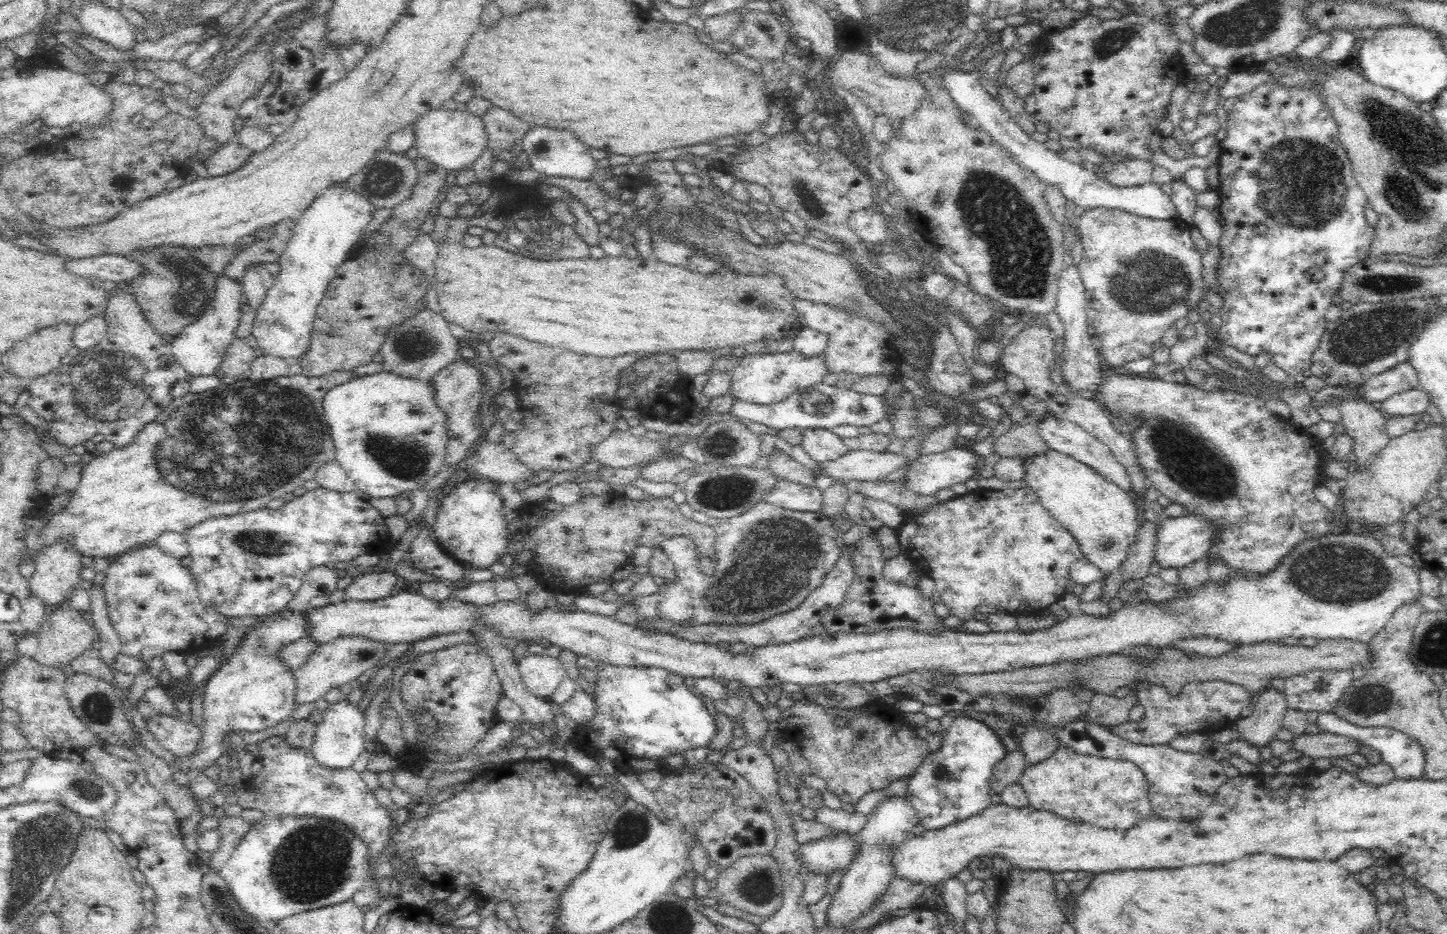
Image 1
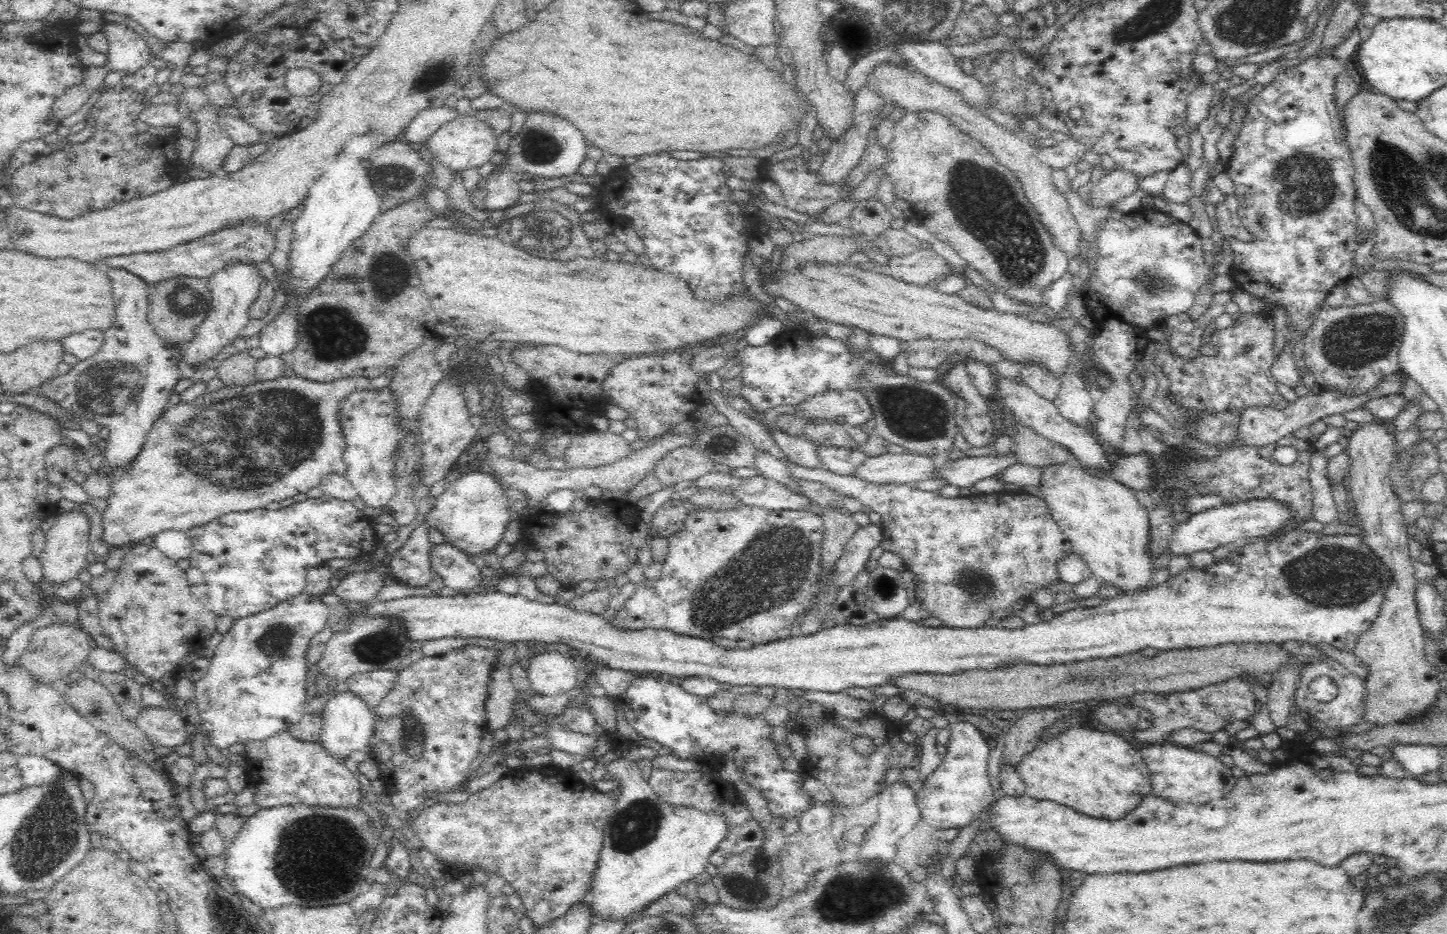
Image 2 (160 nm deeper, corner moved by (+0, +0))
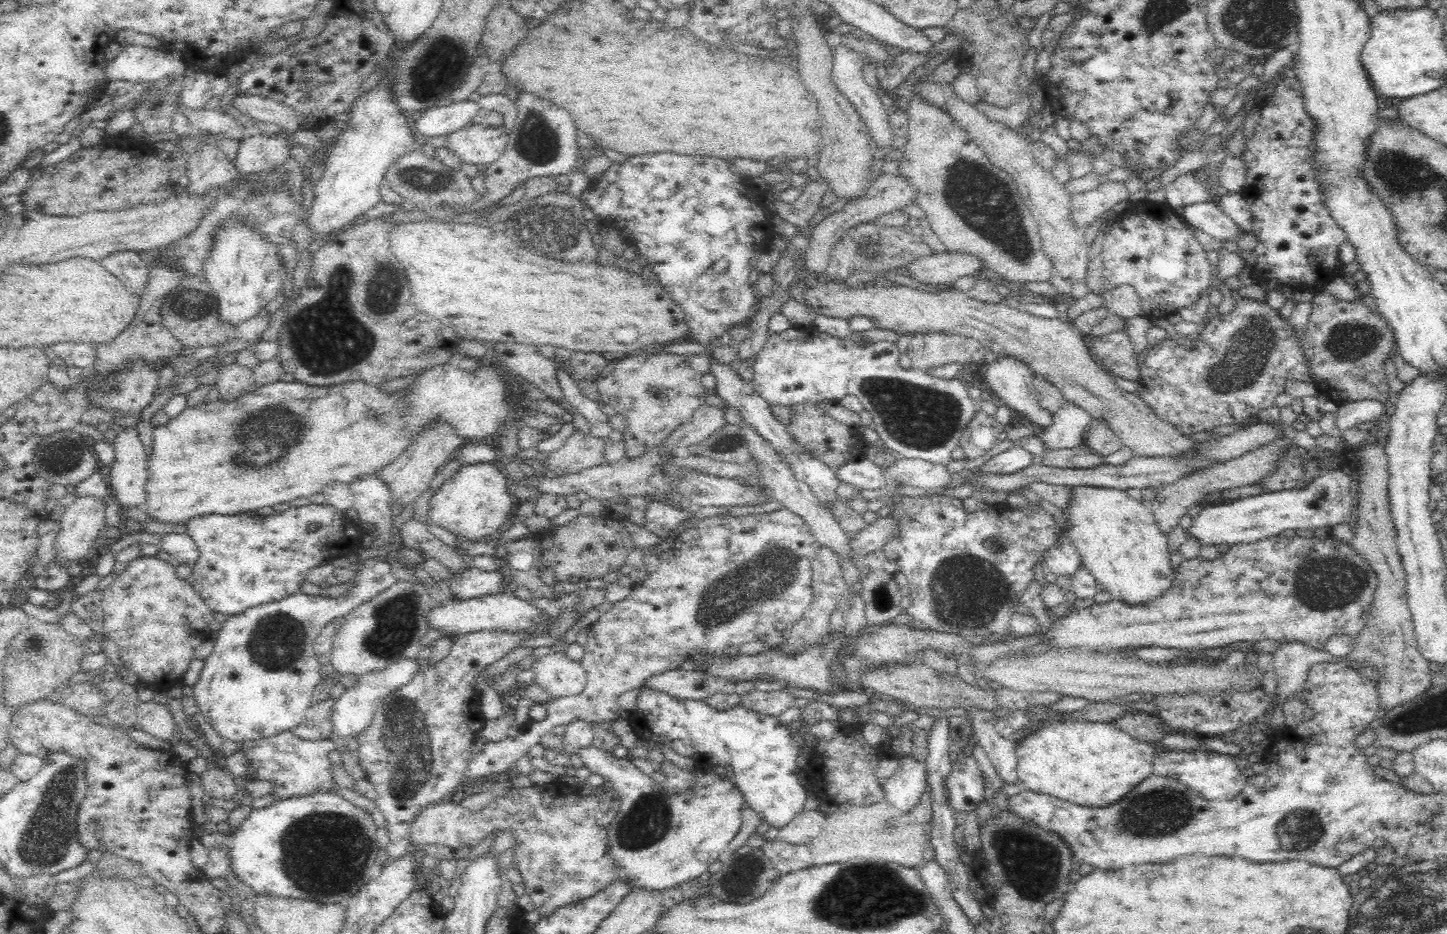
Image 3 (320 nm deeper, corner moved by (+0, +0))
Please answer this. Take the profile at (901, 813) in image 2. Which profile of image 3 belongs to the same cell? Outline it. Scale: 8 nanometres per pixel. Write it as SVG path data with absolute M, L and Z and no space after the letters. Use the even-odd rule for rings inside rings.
M912 754L903 755L898 760L894 774L882 781L884 801L900 812L914 808L921 795L928 788L927 766Z

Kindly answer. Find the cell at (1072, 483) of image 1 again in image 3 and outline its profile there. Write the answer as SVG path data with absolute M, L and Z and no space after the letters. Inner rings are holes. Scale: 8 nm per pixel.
M1072 487L1072 498L1065 510L1070 528L1065 531L1074 543L1075 549L1092 576L1101 584L1101 588L1110 592L1112 601L1122 601L1127 605L1147 605L1151 600L1159 599L1174 586L1175 569L1170 565L1167 535L1155 523L1149 505L1128 497L1125 491L1115 488Z

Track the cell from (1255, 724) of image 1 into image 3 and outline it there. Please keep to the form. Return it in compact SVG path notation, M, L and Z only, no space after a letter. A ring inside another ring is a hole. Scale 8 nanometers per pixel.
M1286 640L1273 653L1273 666L1278 677L1277 693L1282 702L1300 692L1302 684L1306 681L1308 671L1318 662L1334 662L1336 658L1330 656L1328 651L1318 652L1311 646L1298 640Z

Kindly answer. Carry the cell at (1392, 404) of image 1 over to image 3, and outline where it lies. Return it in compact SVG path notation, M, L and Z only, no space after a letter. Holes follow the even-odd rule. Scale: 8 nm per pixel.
M1372 399L1338 404L1334 422L1338 433L1342 434L1362 422L1375 420L1384 411L1382 405L1381 402Z

